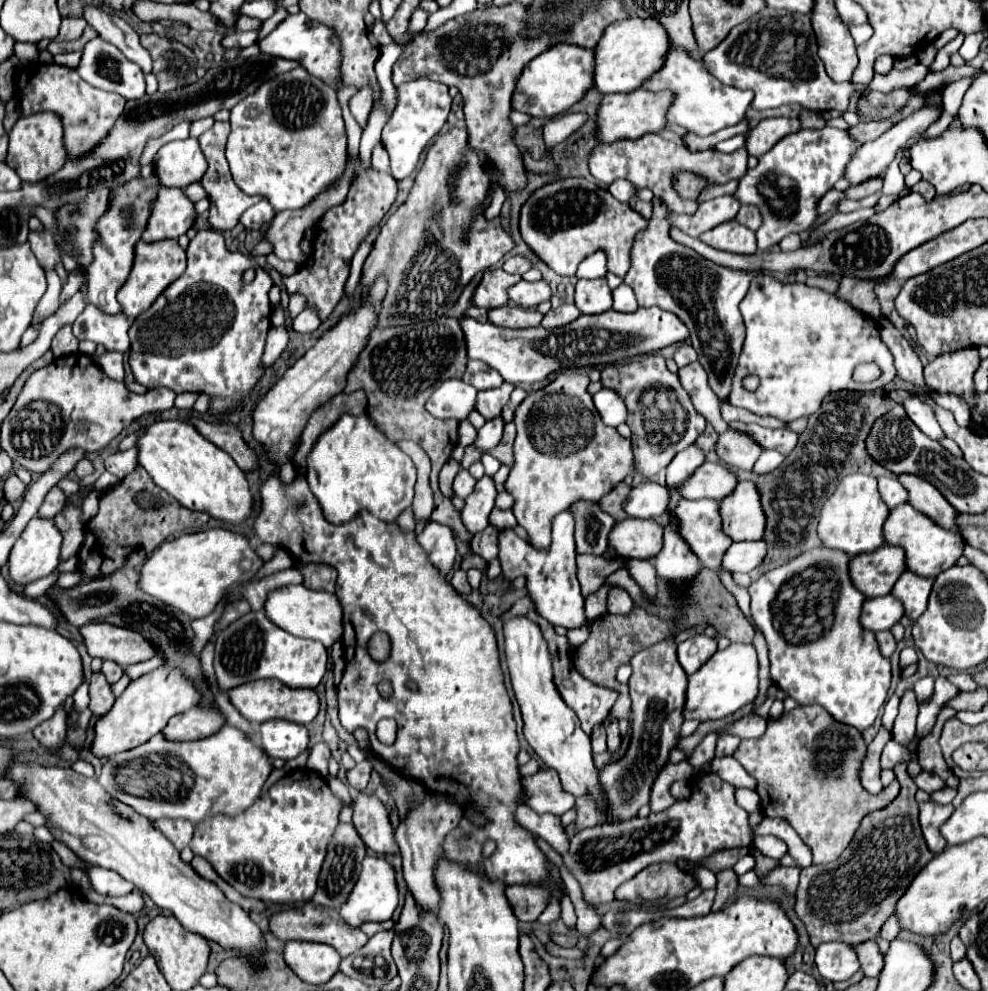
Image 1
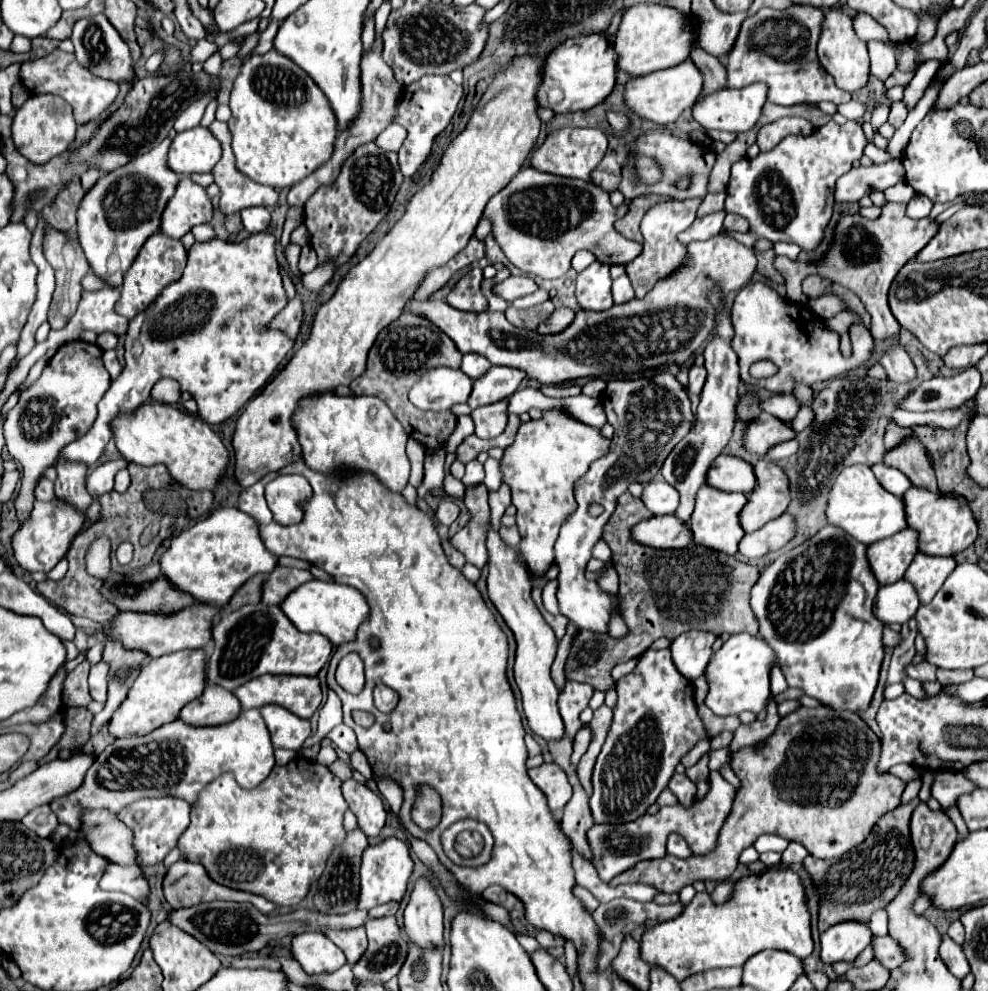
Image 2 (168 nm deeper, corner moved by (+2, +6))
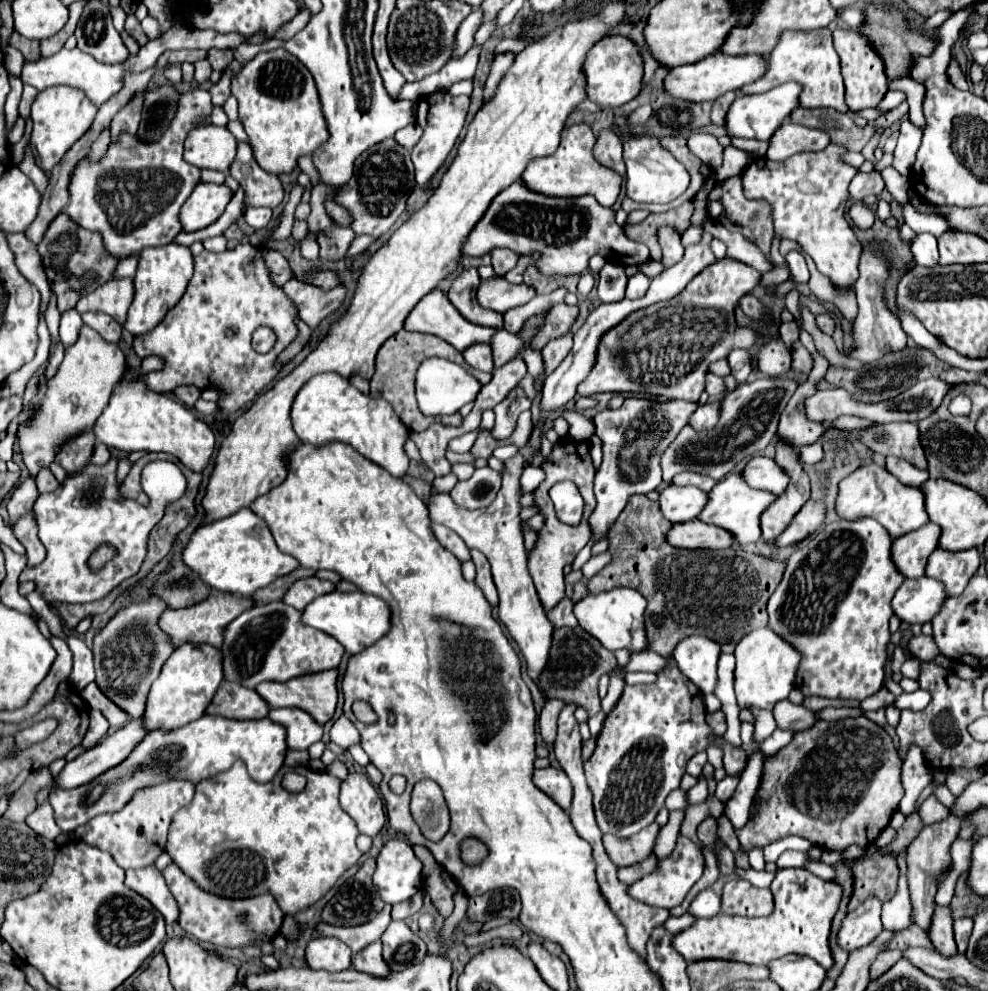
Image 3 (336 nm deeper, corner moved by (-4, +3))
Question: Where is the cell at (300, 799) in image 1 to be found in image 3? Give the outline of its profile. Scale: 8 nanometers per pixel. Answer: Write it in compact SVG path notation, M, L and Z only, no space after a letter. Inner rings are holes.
M235 762L215 780L209 778L195 786L193 802L181 808L173 818L165 850L171 860L209 894L223 898L251 898L269 892L283 914L297 914L323 898L361 858L355 844L359 830L353 818L339 806L339 786L339 778L327 772L313 772L307 766L283 766L271 782L259 784L249 778L243 762ZM291 770L307 778L307 786L297 794L287 792L281 786L281 776Z

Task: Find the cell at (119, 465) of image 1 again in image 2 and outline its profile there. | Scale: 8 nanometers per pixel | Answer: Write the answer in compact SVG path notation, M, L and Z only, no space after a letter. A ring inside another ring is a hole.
M121 457L121 459L115 459L115 461L107 461L99 467L95 467L95 471L87 477L87 491L91 497L99 497L107 491L113 489L113 477L127 467L127 459Z

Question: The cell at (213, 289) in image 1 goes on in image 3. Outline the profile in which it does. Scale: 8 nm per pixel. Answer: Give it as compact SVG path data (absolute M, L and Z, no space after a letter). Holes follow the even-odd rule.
M247 242L221 254L203 250L195 256L195 272L181 302L169 310L157 328L137 336L133 342L139 358L151 354L165 358L163 370L143 376L151 390L165 394L183 384L199 388L215 386L225 392L219 410L231 414L251 402L277 376L277 354L297 336L293 322L297 308L281 288L271 284L263 254L265 248ZM259 326L271 328L277 336L275 346L267 354L259 354L251 346L251 336ZM229 330L233 330L233 334L229 334Z

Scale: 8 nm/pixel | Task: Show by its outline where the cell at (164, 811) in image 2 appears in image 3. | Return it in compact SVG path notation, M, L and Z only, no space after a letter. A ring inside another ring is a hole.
M181 780L163 782L161 786L137 790L137 794L133 794L125 810L113 814L99 814L97 818L89 820L85 826L79 826L75 830L75 836L77 840L83 840L91 846L109 852L115 858L115 862L125 870L149 866L165 850L167 832L175 812L187 806L191 800L193 800L193 784Z

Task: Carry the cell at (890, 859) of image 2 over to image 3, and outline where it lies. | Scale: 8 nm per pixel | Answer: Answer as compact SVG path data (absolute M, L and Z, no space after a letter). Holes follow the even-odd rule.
M869 846L869 852L861 860L849 862L855 876L855 890L849 902L849 910L861 904L867 896L877 896L881 902L887 902L897 892L899 868L895 856L877 856L875 852L877 848Z

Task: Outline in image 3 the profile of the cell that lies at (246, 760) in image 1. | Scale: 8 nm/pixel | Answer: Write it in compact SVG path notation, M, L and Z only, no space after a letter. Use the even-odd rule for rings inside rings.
M205 714L195 722L189 722L175 730L153 730L145 740L129 754L125 762L107 770L89 784L77 786L73 790L53 790L49 794L49 804L55 812L55 822L63 832L71 832L77 826L89 822L97 814L121 810L135 790L153 786L171 778L187 778L193 784L219 774L233 766L235 760L247 764L249 776L255 782L269 782L275 772L283 766L287 754L287 734L285 728L271 718L261 720L231 720L223 716ZM171 768L179 768L177 772ZM171 770L171 772L169 772Z

